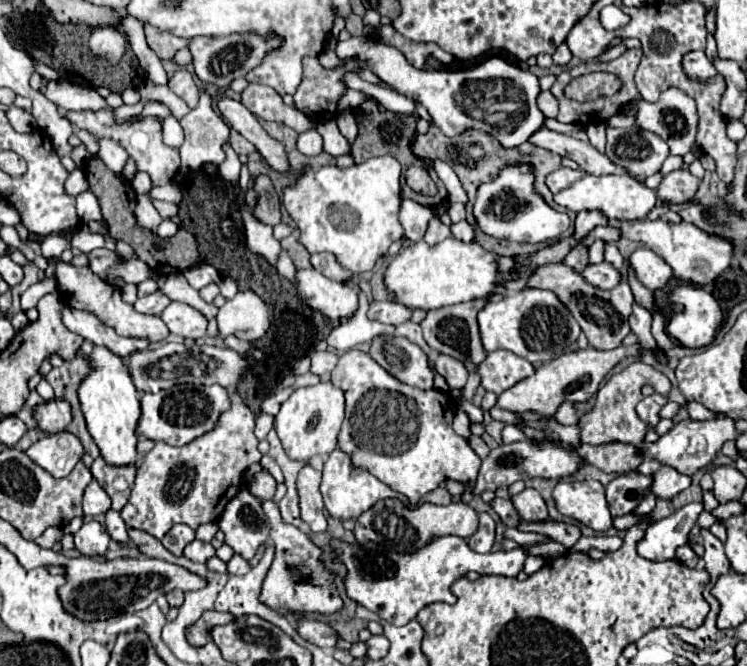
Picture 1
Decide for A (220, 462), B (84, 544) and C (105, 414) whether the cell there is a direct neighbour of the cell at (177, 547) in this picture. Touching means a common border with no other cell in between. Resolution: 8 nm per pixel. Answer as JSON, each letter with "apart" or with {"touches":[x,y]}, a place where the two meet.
{"A":{"touches":[178,523]},"B":"apart","C":"apart"}

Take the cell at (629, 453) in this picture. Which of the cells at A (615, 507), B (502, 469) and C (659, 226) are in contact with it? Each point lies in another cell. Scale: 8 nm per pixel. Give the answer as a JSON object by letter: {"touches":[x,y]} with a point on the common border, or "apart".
{"A":{"touches":[628,472]},"B":{"touches":[577,453]},"C":"apart"}

